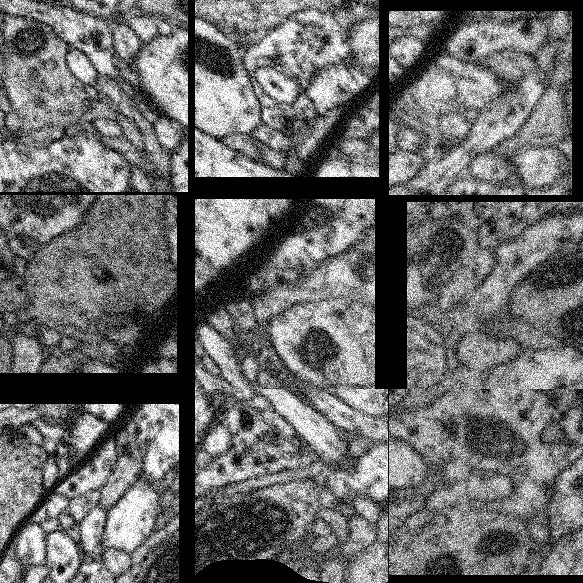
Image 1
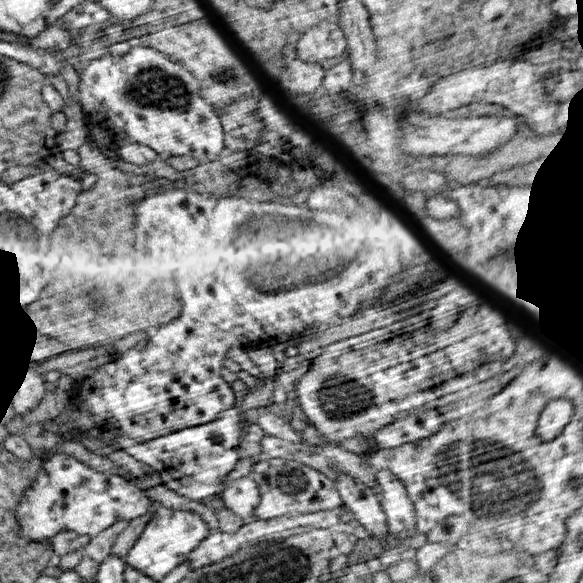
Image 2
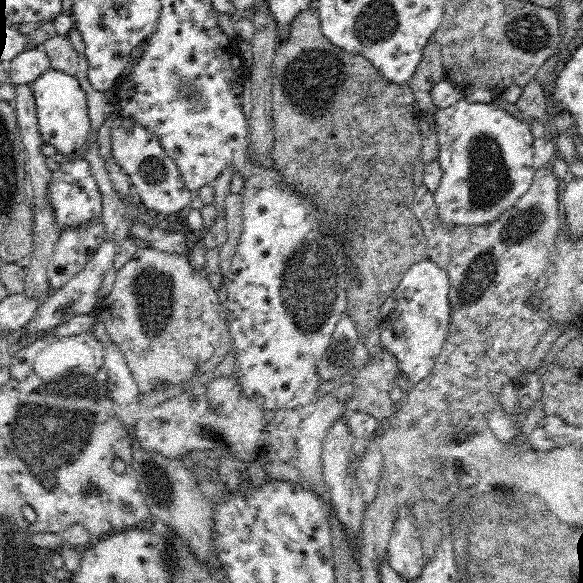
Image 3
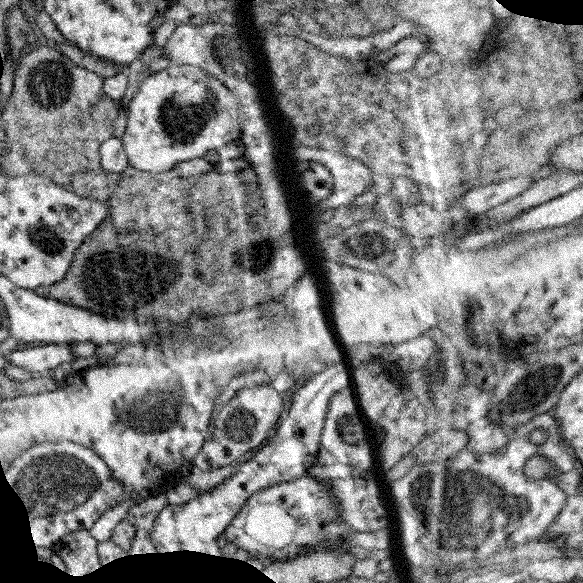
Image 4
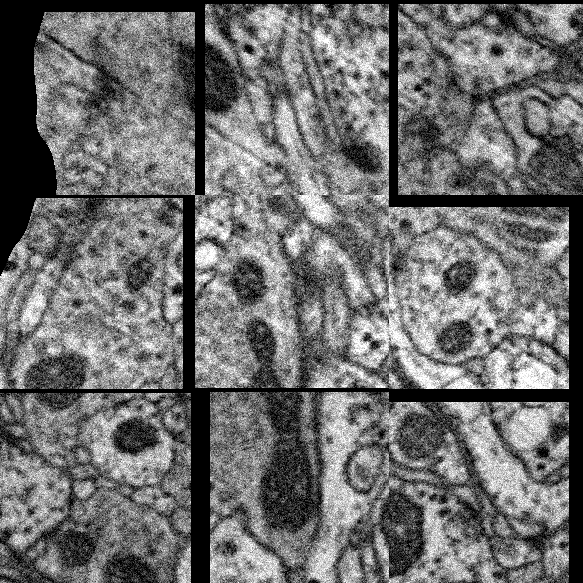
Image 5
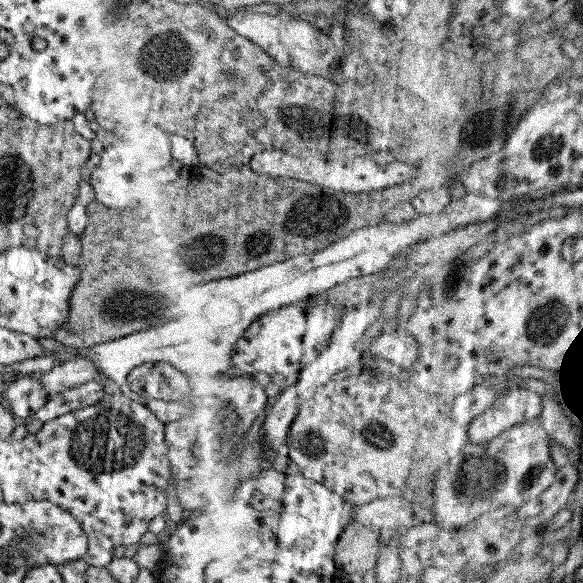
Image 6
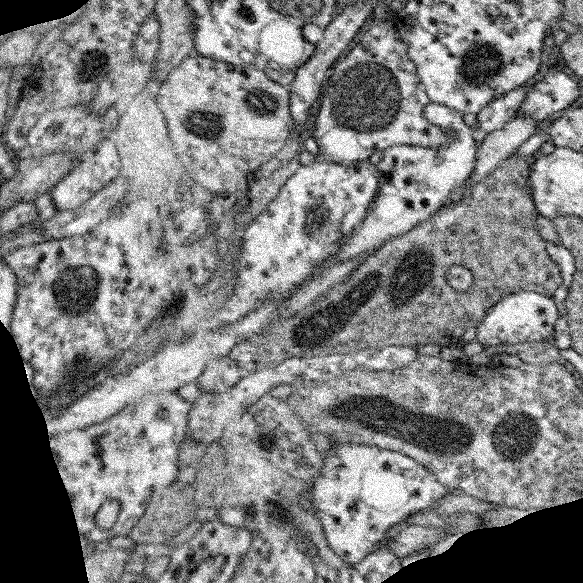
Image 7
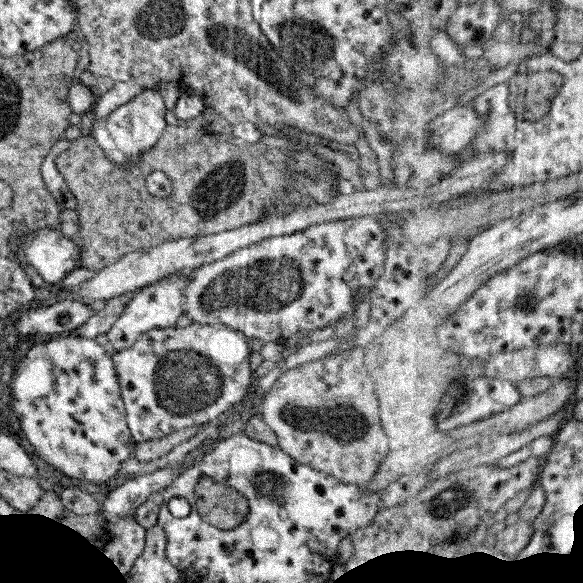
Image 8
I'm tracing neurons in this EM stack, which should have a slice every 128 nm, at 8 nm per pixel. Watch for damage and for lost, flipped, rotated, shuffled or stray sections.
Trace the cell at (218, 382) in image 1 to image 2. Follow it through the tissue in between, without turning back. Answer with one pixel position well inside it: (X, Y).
(332, 461)

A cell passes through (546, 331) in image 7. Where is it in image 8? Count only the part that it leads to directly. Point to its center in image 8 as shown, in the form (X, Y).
(130, 130)

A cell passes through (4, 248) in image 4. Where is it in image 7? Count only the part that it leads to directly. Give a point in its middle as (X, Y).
(563, 181)

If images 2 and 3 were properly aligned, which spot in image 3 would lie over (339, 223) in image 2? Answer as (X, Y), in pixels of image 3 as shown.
(327, 341)

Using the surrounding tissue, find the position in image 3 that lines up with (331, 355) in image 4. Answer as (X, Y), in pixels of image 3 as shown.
(216, 271)

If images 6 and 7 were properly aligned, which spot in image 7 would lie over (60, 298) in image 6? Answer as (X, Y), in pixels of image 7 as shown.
(558, 194)

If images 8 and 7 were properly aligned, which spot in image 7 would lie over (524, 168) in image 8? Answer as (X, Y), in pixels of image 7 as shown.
(119, 414)

